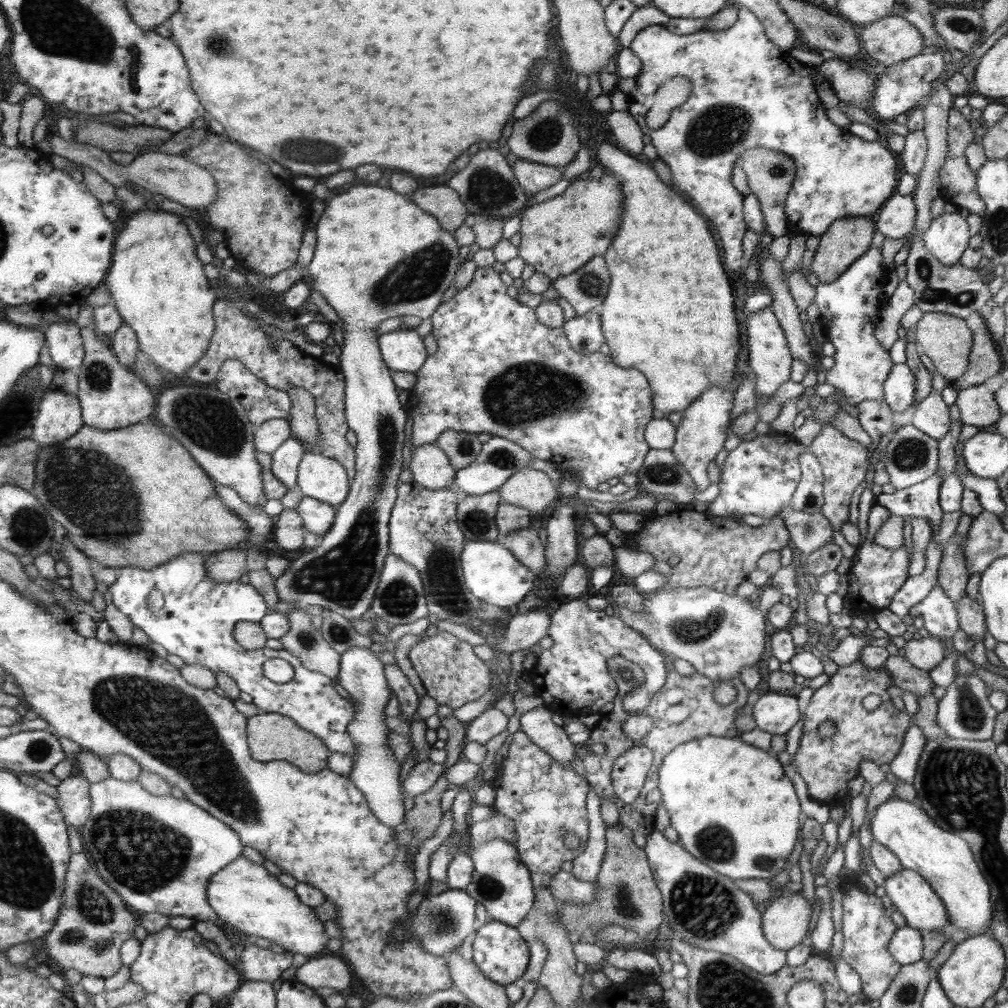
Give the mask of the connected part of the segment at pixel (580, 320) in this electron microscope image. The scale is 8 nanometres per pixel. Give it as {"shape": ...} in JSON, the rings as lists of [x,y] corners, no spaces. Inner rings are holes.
{"shape":[[[592,310],[585,316],[576,316],[565,321],[562,328],[569,341],[570,347],[582,355],[598,352],[605,342],[602,335],[602,322],[599,318],[599,310]]]}

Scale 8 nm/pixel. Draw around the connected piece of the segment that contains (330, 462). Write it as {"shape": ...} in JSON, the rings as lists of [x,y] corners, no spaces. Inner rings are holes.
{"shape":[[[306,449],[298,466],[297,488],[310,498],[340,506],[350,490],[346,469],[336,459]]]}

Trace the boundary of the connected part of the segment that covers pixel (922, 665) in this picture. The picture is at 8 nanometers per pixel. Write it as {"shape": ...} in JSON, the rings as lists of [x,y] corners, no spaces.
{"shape":[[[917,636],[902,642],[906,660],[916,668],[930,671],[944,660],[943,642],[934,637]]]}

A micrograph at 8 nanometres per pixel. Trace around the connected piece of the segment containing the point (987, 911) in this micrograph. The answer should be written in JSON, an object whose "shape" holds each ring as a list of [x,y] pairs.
{"shape":[[[889,798],[880,804],[870,827],[872,840],[888,847],[898,857],[902,867],[916,871],[930,884],[946,906],[948,920],[953,925],[952,931],[960,928],[970,937],[990,934],[988,926],[992,924],[994,916],[990,884],[978,868],[966,840],[954,832],[939,828],[918,804],[900,798]]]}

